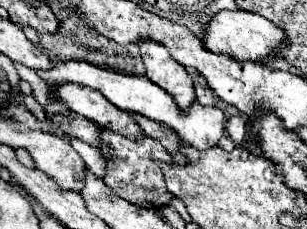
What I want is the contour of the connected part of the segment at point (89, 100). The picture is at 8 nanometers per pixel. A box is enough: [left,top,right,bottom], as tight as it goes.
[51,85,143,139]

